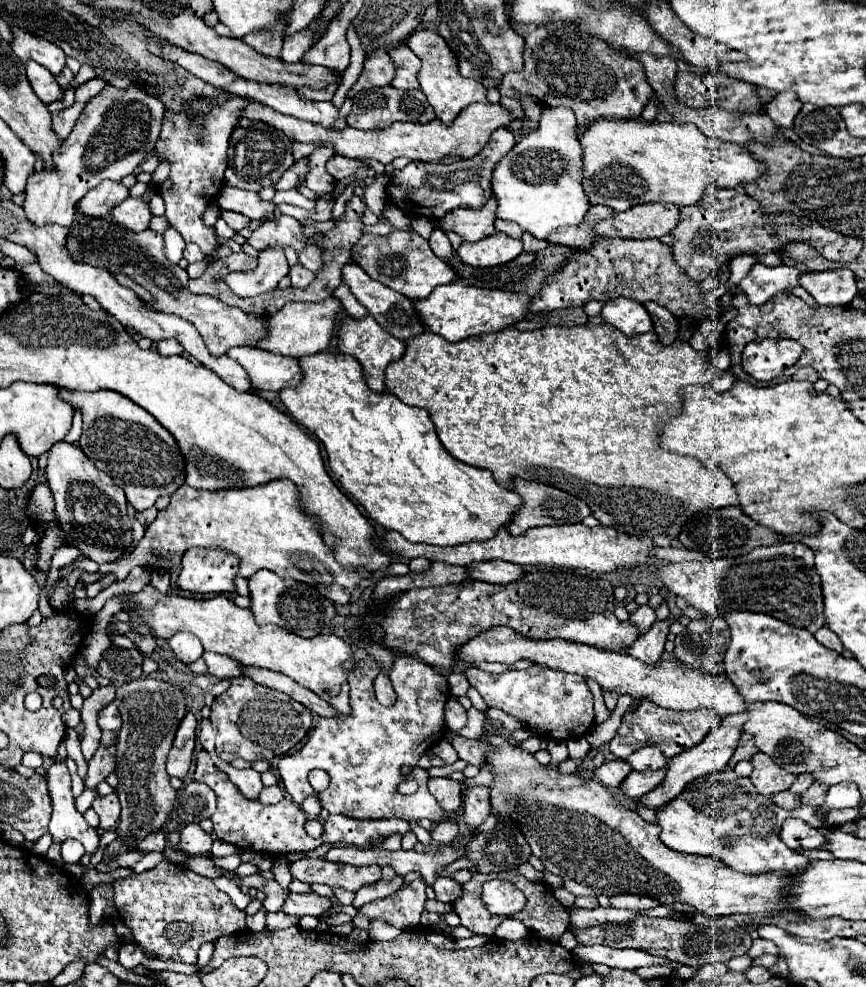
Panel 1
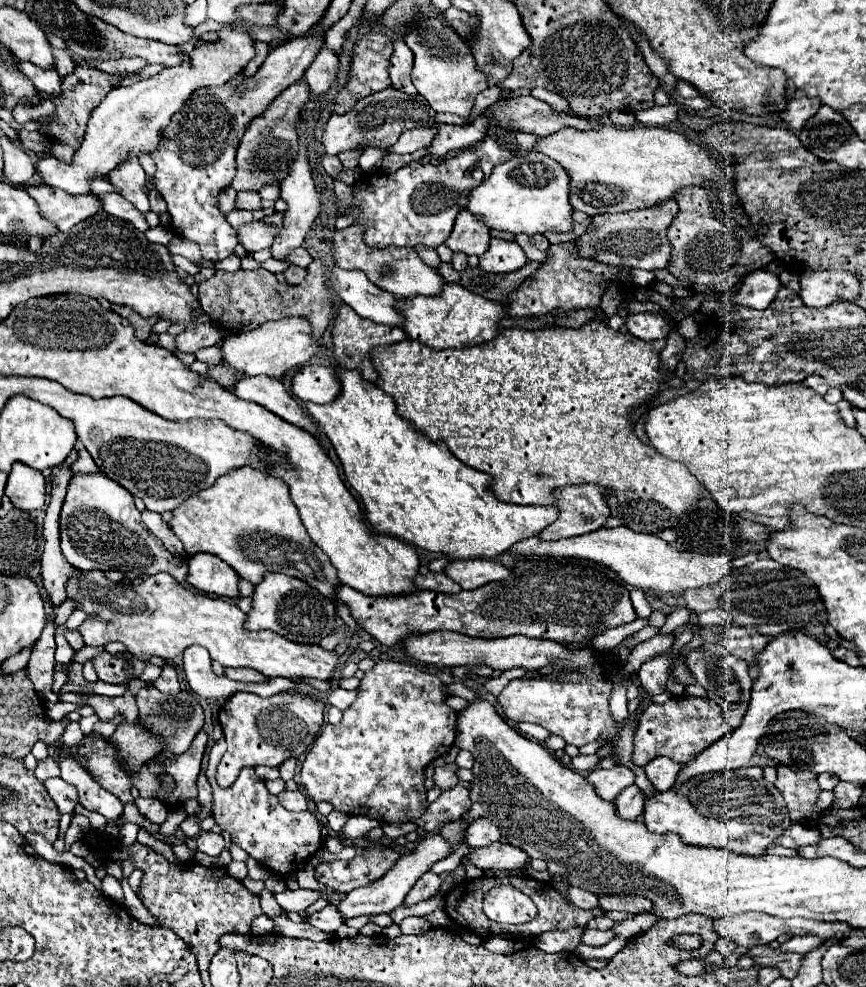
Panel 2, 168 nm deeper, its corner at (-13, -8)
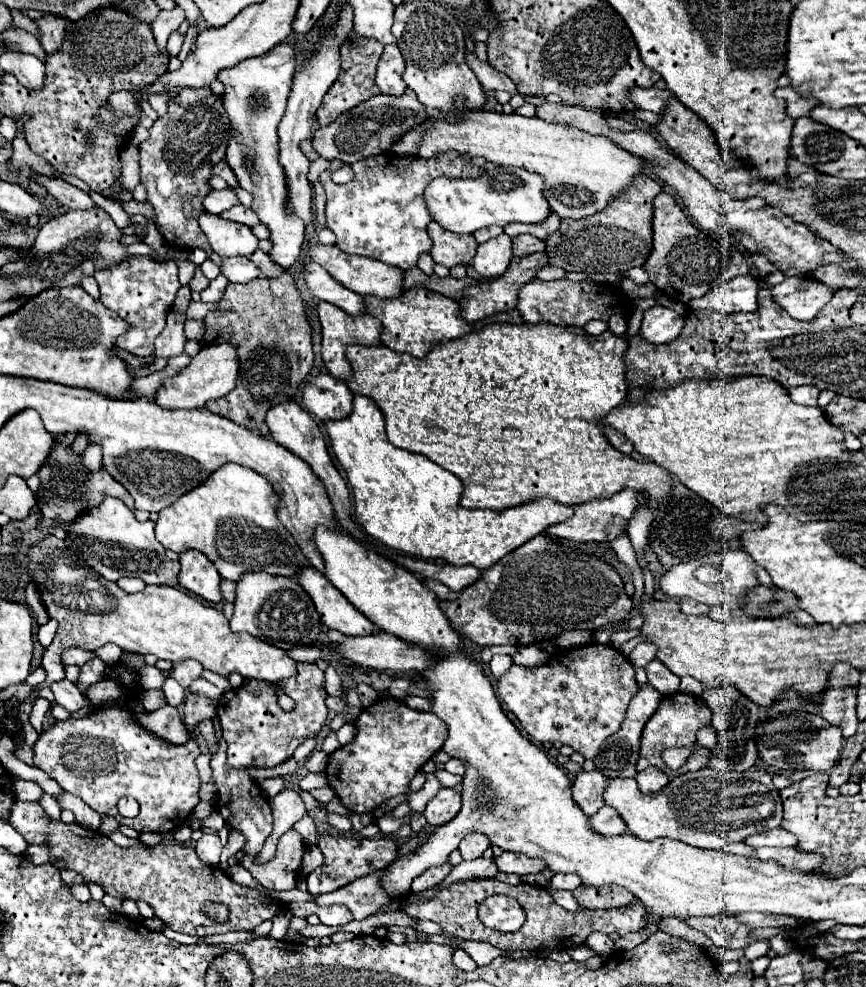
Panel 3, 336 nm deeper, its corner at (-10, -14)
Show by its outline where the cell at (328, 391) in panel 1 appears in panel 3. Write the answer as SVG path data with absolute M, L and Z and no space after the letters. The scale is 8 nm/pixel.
M355 394L353 412L341 420L325 420L325 428L353 490L357 522L371 538L397 552L423 560L441 558L453 566L473 564L479 570L487 570L523 542L573 516L571 506L557 504L549 498L501 512L463 508L459 502L463 482L427 456L393 446L385 436L383 412L367 396Z

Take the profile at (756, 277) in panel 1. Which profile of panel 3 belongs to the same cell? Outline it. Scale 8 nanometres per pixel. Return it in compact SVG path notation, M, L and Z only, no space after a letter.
M747 274L747 276L737 276L721 286L715 286L705 296L691 300L687 306L691 310L715 310L723 314L755 312L759 306L757 292L759 292L759 282L751 274Z

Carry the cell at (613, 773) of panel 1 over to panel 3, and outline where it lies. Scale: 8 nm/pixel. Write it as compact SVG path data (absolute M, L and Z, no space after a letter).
M599 770L579 772L577 780L573 782L573 800L583 808L583 812L593 816L601 806L605 806L603 794L609 786L609 780L611 778Z

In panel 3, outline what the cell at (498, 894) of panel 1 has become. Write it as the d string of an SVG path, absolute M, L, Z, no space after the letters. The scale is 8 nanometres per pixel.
M495 894L485 902L481 902L479 920L491 930L515 932L523 926L523 922L527 920L527 914L521 908L521 904L511 896Z

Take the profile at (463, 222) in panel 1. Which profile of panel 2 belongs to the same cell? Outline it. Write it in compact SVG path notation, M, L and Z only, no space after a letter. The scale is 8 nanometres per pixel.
M460 210L454 222L452 234L444 242L452 252L464 252L466 256L482 256L490 246L490 228L474 220L468 210Z

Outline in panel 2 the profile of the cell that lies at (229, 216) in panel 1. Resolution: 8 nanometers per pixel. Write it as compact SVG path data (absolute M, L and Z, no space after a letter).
M271 208L253 212L250 212L250 210L232 210L226 218L228 218L228 222L230 222L234 228L238 228L238 226L242 226L242 224L250 224L250 222L254 222L254 220L261 220L273 213L274 210Z

